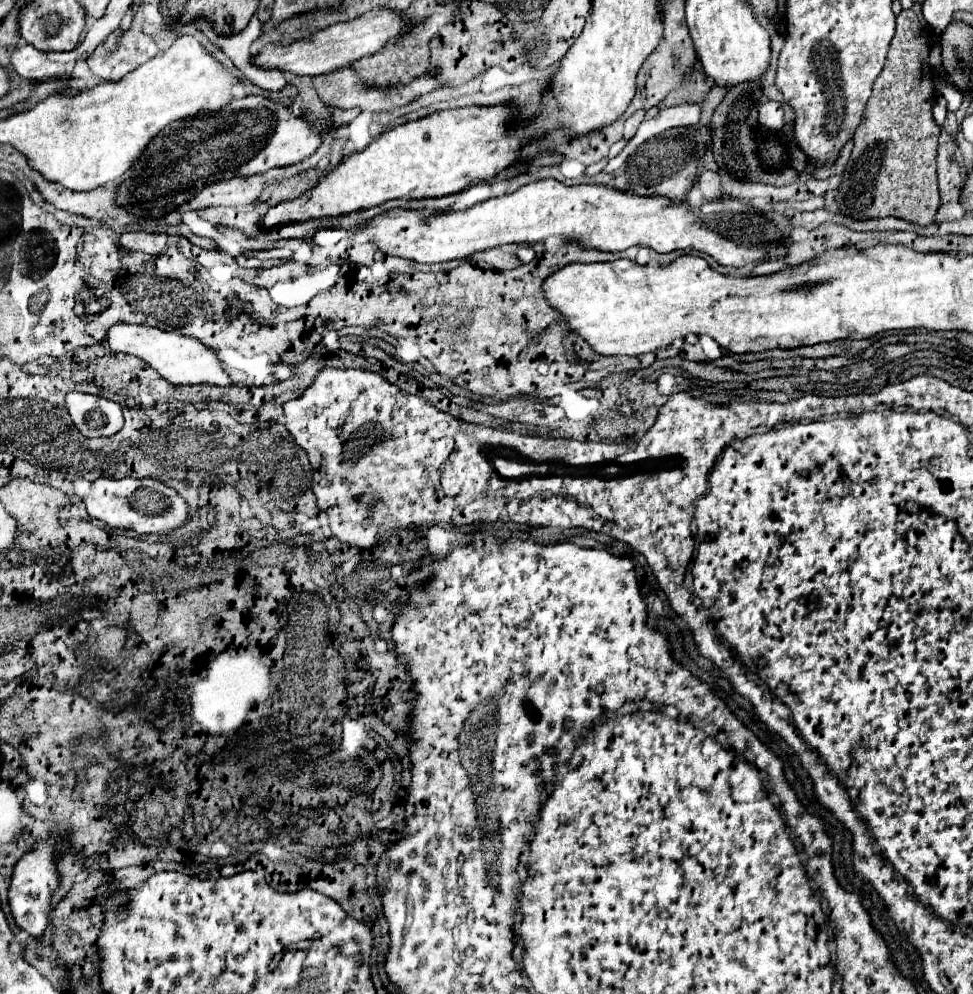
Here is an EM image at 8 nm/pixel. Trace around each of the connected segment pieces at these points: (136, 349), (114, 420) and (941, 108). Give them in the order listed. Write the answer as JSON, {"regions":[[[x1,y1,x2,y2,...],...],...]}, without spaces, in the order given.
{"regions":[[[115,324,105,338,105,346,111,352,123,352,123,354,133,354,141,358,151,368,155,368,165,380,177,386,195,386,195,384,231,386,235,384,229,378,229,374,221,368,221,360,209,346,205,346,197,338,189,338,177,332,165,332,161,328,137,326,137,324]],[[69,392,67,410,79,432,87,438,113,436,123,428,121,406,101,396]],[[939,96,937,102,935,102,935,106,933,106,933,118,941,126,943,120,945,120,945,116,947,116,947,102,945,102,943,96]]]}

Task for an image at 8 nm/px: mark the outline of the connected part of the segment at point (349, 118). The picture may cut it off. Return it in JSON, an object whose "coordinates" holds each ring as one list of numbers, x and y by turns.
{"coordinates":[[333,108,331,112,331,120,333,120,333,128,339,128,343,124,349,124,353,122,357,116,361,114,359,108,353,108,353,110,341,110,341,108]]}

